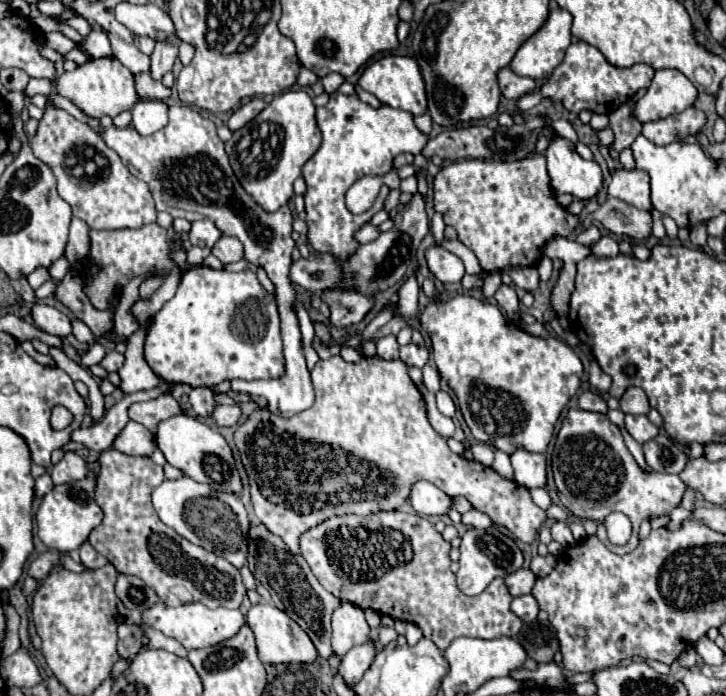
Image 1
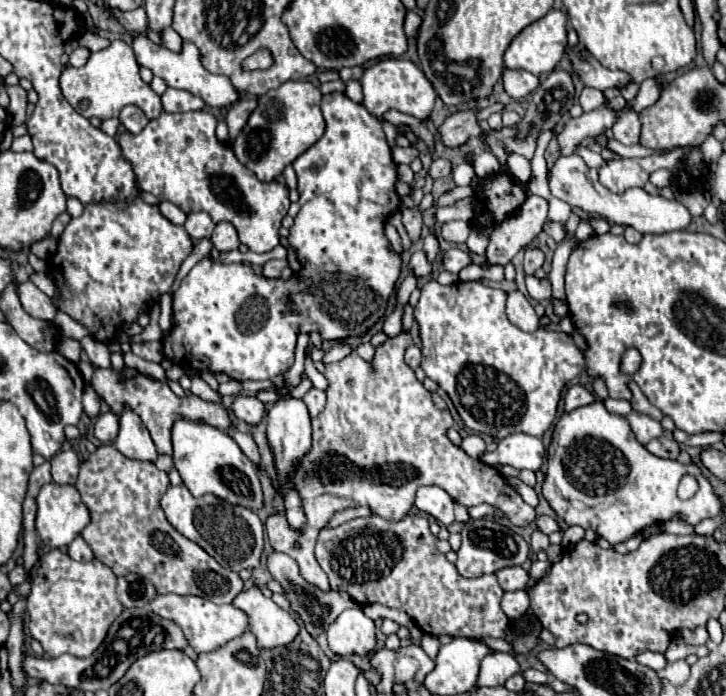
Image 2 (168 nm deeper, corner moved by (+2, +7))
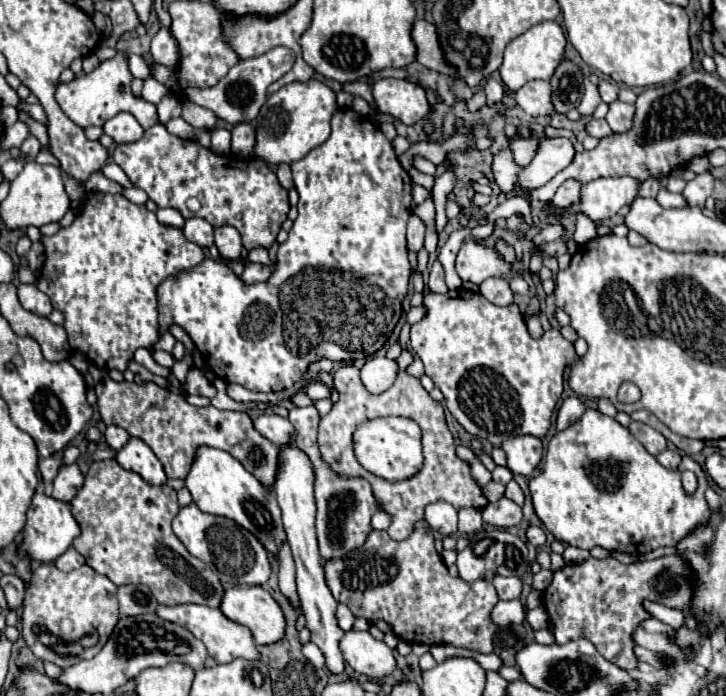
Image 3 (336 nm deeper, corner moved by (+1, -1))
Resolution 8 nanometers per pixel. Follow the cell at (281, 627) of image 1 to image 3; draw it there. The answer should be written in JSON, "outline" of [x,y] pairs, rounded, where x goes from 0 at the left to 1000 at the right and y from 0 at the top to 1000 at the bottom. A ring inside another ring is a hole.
{"outline":[[[360,842],[310,848],[304,879],[315,891],[340,899],[348,908],[348,917],[357,928],[390,920],[393,911],[390,876]]]}

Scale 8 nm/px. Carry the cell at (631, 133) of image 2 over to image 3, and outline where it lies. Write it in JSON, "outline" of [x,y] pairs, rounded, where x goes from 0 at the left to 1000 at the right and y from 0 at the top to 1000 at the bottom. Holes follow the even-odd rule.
{"outline":[[[842,147],[839,149],[839,164],[836,164],[836,178],[847,193],[858,193],[869,187],[869,175],[875,167],[875,149],[861,149],[861,147]]]}

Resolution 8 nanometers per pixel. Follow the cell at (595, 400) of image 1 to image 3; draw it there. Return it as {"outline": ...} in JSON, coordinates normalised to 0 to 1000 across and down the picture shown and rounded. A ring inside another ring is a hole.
{"outline":[[[795,569],[778,572],[770,592],[767,592],[767,618],[778,618],[787,609],[792,609],[803,598],[806,589],[809,589],[809,583]]]}

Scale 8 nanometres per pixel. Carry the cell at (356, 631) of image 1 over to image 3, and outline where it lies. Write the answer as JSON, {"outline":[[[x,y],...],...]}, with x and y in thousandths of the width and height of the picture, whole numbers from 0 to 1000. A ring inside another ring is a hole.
{"outline":[[[481,905],[470,917],[467,928],[478,957],[511,977],[525,977],[547,957],[541,937],[530,928],[530,922],[514,917],[508,908]]]}

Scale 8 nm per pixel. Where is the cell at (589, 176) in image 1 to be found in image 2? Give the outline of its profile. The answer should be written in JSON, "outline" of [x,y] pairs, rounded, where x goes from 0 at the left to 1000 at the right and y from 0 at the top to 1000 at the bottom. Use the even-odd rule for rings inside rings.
{"outline":[[[796,221],[788,224],[771,224],[760,241],[758,250],[758,276],[777,287],[785,296],[793,296],[804,302],[807,307],[815,310],[829,310],[843,322],[857,322],[857,325],[871,325],[882,336],[915,336],[915,333],[931,333],[931,330],[945,330],[953,319],[953,307],[945,302],[942,293],[934,287],[920,287],[915,282],[893,279],[887,270],[868,270],[857,282],[835,273],[824,261],[824,247],[810,241],[804,230]]]}

